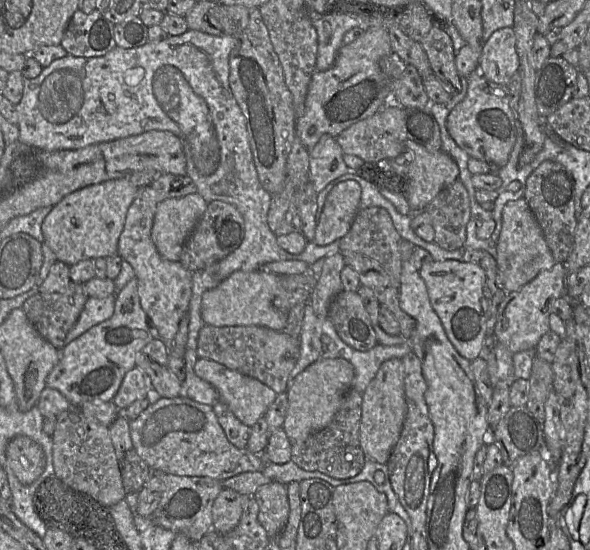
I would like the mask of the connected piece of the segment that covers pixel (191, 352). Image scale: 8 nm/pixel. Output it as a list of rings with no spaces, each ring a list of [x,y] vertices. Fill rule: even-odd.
[[[188,29],[181,35],[168,36],[159,42],[148,41],[140,47],[116,46],[99,57],[76,57],[67,54],[43,68],[36,78],[25,78],[23,97],[16,105],[19,114],[19,141],[46,151],[80,149],[152,130],[169,131],[182,143],[186,158],[186,175],[194,182],[197,193],[207,203],[220,200],[232,204],[242,215],[244,236],[240,246],[221,261],[202,271],[192,273],[192,293],[187,310],[189,325],[185,348],[186,378],[182,383],[183,394],[180,396],[187,396],[196,402],[210,406],[219,401],[218,392],[194,372],[194,366],[198,360],[198,334],[205,325],[201,318],[203,293],[217,287],[235,271],[250,272],[266,263],[292,259],[301,260],[313,266],[312,264],[320,258],[340,252],[339,240],[322,246],[309,241],[299,254],[291,254],[277,244],[277,236],[271,231],[267,221],[272,195],[260,184],[249,144],[246,121],[229,86],[229,56],[235,45],[234,36],[214,36]]]

